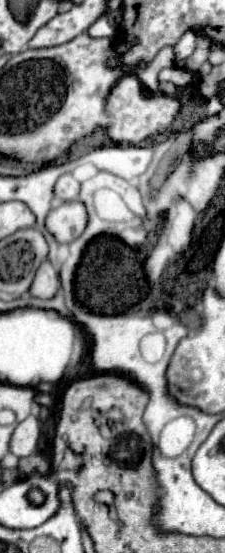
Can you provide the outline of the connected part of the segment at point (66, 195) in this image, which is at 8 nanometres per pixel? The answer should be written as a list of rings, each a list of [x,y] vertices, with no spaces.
[[[65,173],[59,177],[55,185],[55,195],[61,201],[75,201],[79,197],[79,189],[81,189],[81,183],[71,173]]]

